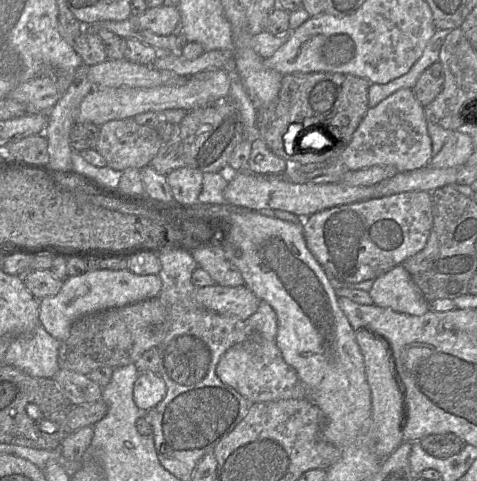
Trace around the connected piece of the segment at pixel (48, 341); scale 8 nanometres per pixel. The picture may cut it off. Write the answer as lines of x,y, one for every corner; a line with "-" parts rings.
39,324
33,331
16,337
4,355
3,365
13,366
32,377
53,378
60,370
58,362
60,343

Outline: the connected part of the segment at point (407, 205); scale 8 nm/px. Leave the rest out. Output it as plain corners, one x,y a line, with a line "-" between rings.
409,191
371,198
325,209
303,219
306,246
336,290
369,279
374,280
425,247
433,226
431,192

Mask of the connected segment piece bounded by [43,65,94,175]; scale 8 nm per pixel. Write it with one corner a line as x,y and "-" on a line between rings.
82,65
78,68
71,86
47,112
48,125
43,134
48,143
47,165
54,175
56,172
72,171
70,130
76,123
80,103
94,89
94,85
84,73
85,67
88,66

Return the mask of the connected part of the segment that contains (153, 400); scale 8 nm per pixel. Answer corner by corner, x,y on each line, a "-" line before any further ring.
150,371
140,372
134,383
133,399
136,406
142,411
148,411
161,402
167,393
164,380

